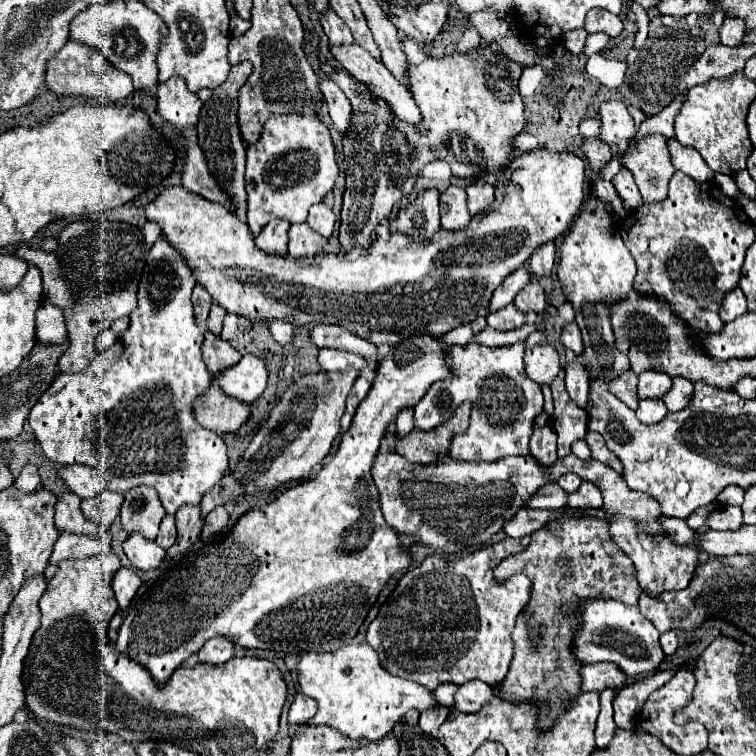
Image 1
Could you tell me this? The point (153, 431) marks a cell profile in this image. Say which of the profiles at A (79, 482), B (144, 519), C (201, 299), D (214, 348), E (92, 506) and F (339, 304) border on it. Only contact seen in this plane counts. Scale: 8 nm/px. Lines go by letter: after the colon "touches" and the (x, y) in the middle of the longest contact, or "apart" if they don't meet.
A: touches (87, 465)
B: touches (156, 492)
C: touches (193, 308)
D: touches (202, 357)
E: touches (114, 492)
F: touches (183, 257)

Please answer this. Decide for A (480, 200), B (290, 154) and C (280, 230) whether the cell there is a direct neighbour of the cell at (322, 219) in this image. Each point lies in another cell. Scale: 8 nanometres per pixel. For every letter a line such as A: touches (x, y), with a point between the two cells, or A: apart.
A: apart
B: touches (309, 208)
C: apart

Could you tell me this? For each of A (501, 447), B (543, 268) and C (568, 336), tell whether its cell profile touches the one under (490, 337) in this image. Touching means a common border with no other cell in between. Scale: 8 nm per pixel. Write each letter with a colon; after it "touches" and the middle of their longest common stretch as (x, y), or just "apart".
A: touches (495, 347)
B: apart
C: apart

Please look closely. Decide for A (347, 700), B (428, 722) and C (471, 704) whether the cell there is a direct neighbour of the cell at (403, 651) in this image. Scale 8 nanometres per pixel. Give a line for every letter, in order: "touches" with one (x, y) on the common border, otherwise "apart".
A: touches (392, 673)
B: apart
C: touches (475, 679)

